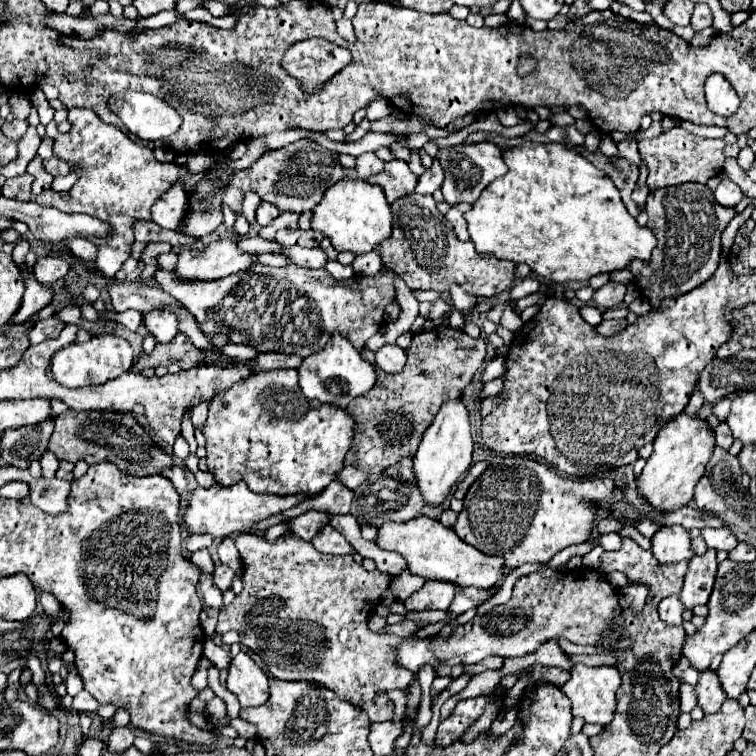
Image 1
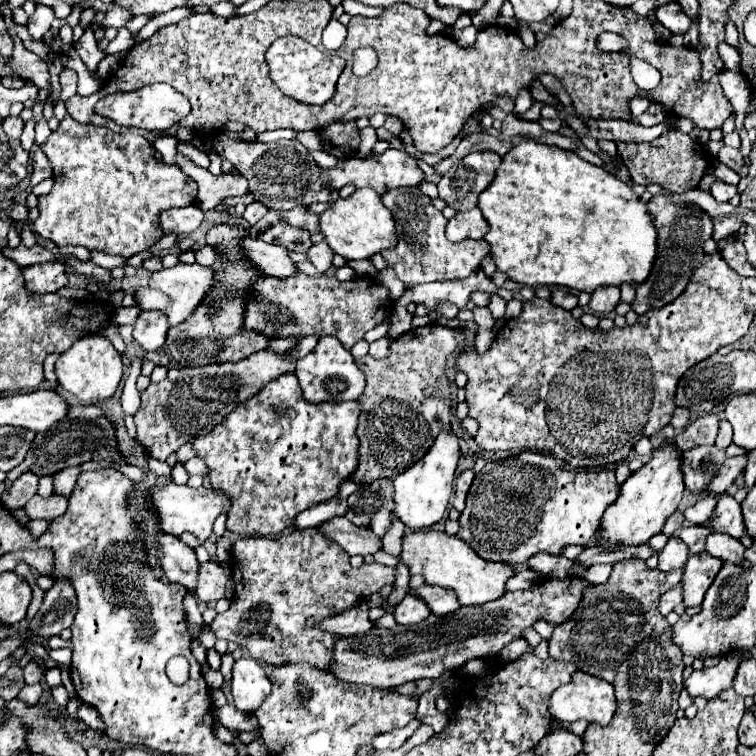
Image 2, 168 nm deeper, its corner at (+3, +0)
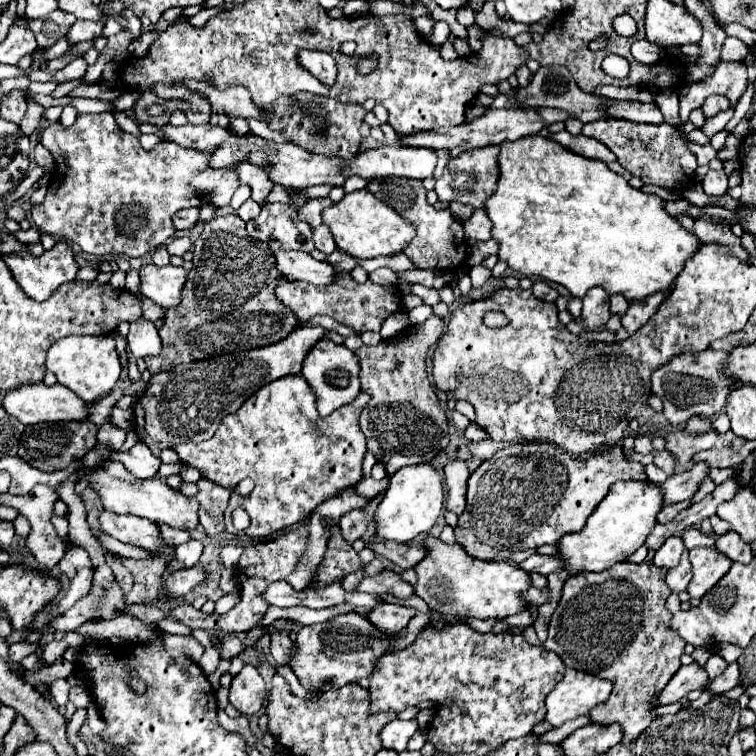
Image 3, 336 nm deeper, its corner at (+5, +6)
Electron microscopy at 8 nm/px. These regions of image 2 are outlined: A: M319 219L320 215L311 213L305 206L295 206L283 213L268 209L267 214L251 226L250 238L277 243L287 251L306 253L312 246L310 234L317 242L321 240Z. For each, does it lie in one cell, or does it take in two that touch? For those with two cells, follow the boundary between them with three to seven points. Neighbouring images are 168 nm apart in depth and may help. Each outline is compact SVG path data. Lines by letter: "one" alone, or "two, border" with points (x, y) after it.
A: two, border (282, 213), (281, 216), (290, 225), (304, 228), (310, 233)

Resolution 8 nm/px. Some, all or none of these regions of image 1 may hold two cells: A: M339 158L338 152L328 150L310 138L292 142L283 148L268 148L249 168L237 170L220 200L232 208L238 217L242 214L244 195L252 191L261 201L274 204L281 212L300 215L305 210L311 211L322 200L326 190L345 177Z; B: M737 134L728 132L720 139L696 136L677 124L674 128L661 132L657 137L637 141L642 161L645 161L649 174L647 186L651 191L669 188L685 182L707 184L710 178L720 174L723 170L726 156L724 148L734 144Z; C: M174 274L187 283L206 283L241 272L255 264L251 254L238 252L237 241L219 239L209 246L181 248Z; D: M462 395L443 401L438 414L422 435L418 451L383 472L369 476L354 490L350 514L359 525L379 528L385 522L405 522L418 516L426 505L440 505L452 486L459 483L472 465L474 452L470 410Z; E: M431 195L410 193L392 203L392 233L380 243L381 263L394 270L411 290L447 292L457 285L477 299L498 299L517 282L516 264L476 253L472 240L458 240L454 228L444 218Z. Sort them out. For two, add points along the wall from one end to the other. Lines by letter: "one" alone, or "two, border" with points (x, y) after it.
A: one
B: one
C: one
D: two, border (413, 457), (412, 467), (415, 482), (422, 493), (422, 499), (425, 503)
E: one

